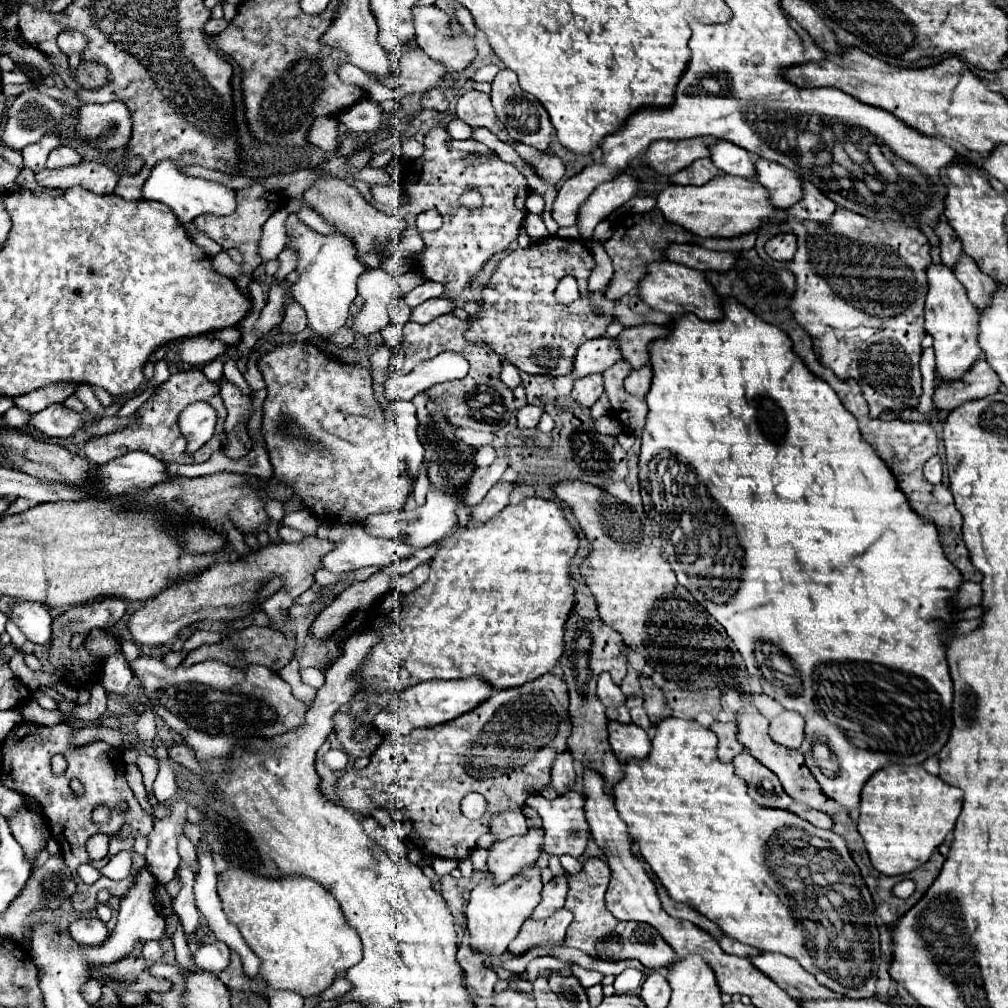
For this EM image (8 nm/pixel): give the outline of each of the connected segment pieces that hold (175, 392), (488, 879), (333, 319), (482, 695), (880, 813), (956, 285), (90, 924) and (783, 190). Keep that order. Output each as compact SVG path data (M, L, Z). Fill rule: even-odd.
M178 371L172 373L170 379L162 385L156 387L156 391L152 393L152 397L134 413L132 421L128 427L102 435L102 437L92 437L86 441L84 445L84 455L88 457L88 461L92 461L94 465L104 465L120 455L126 455L130 451L146 451L152 453L156 459L164 461L164 463L204 463L208 461L208 457L220 449L220 433L224 431L224 403L219 393L219 383L208 381L202 371ZM194 401L206 401L210 403L216 413L218 413L218 423L216 423L216 431L214 437L202 445L202 451L196 453L188 453L186 451L186 439L182 437L180 429L178 429L178 415L182 413L182 409Z
M532 863L530 867L522 869L522 873L516 873L510 881L502 885L496 885L494 875L488 871L470 891L470 899L466 905L470 945L474 945L482 955L488 957L502 955L508 943L518 935L522 923L532 915L534 907L540 903L540 895L542 895L542 877L538 863Z
M294 213L288 215L286 219L286 233L288 233L286 247L296 251L298 281L292 285L294 301L298 301L304 307L312 331L318 337L328 339L332 333L346 325L348 309L358 295L356 281L368 267L358 259L354 241L350 237L342 233L320 235L308 225L304 225Z
M472 675L470 679L450 679L450 681L426 681L412 685L404 689L398 699L394 699L386 709L382 709L376 719L374 727L380 733L394 733L394 735L406 735L412 729L418 727L434 727L446 721L452 721L474 707L478 707L482 701L486 701L492 695L492 685L488 681L482 681L482 677Z
M888 765L876 771L862 789L860 817L858 817L858 833L864 839L866 851L870 855L870 863L882 875L904 875L920 867L930 859L934 849L942 845L948 833L954 829L956 819L962 811L962 789L944 783L940 777L930 775L922 769L922 765Z
M930 265L928 269L930 291L926 297L924 317L926 333L934 339L936 351L936 373L940 381L958 381L972 369L974 361L982 359L982 349L978 345L978 311L968 301L964 285L950 273L944 265Z
M82 917L78 921L74 921L70 927L68 927L68 933L70 937L74 937L74 941L82 943L82 945L102 945L102 941L108 939L108 929L106 925L96 919L96 917Z
M756 161L756 177L758 181L770 191L770 199L780 209L788 209L790 205L796 205L802 199L802 181L800 177L786 169L784 165L778 165L774 161Z

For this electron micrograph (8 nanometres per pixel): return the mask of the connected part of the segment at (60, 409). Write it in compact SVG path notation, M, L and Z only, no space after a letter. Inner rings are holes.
M54 403L40 413L30 417L30 429L40 431L46 437L60 437L66 439L78 429L82 429L82 417L76 411L66 409L62 403Z

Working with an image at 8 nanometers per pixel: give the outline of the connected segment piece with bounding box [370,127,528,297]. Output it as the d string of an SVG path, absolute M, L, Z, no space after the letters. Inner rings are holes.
M436 127L432 129L426 137L424 137L424 155L414 161L410 167L402 169L402 177L406 179L406 185L402 183L402 187L406 189L406 197L408 197L408 205L400 207L400 209L394 209L390 205L380 205L376 201L370 201L374 207L378 207L380 211L384 213L392 213L392 215L398 215L398 217L404 217L408 225L414 225L416 221L416 215L422 213L422 211L428 211L428 209L436 209L442 219L444 219L444 225L438 229L438 231L432 231L432 233L424 233L424 241L426 241L426 247L424 251L420 251L416 255L416 263L424 269L426 277L430 281L438 281L444 285L446 293L456 297L464 291L464 287L472 281L472 277L482 269L482 265L494 255L494 253L500 253L500 251L506 251L508 245L518 237L518 229L526 217L526 197L528 197L528 185L526 185L526 177L510 163L504 163L500 159L490 159L490 161L478 161L478 159L472 159L472 155L486 155L490 149L474 139L468 139L468 141L454 141L446 129L442 127ZM410 175L416 175L418 179L416 181L408 181ZM466 189L476 189L480 191L482 195L482 207L478 211L472 211L472 209L466 209L462 203L460 203L460 195L466 191Z

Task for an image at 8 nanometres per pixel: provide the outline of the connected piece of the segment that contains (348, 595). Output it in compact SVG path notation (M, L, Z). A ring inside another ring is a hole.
M434 543L434 545L426 547L426 549L416 551L412 557L405 559L404 561L398 561L398 563L392 563L392 565L381 568L380 573L372 575L370 579L366 579L366 581L362 581L362 583L352 583L348 589L344 589L344 591L338 595L338 599L336 599L332 605L328 605L328 607L318 615L318 619L316 619L316 621L312 623L312 627L310 627L312 635L314 635L314 637L328 637L336 627L340 627L340 625L346 621L346 617L348 617L350 613L360 611L360 609L368 609L368 607L376 601L378 595L384 595L384 593L390 589L390 579L399 575L408 574L418 565L430 561L430 559L434 557L436 549L438 549L438 543ZM328 621L332 621L332 629L330 629L330 623L328 623Z

